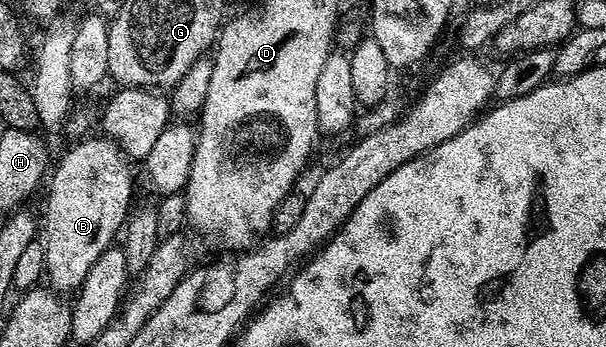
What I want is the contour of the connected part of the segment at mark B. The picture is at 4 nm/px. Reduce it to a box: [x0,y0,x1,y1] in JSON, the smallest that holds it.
[45,138,134,293]

